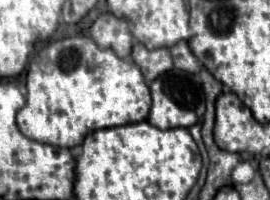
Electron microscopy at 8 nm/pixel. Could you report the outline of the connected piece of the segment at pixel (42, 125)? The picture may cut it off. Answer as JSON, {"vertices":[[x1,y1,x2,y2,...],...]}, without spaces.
{"vertices":[[69,36,49,42,33,56,27,70,27,102,17,112,17,126,27,138,37,142,73,148,79,146,89,132,145,120,149,108,151,94,137,64,119,58,111,48,99,48,91,38]]}

